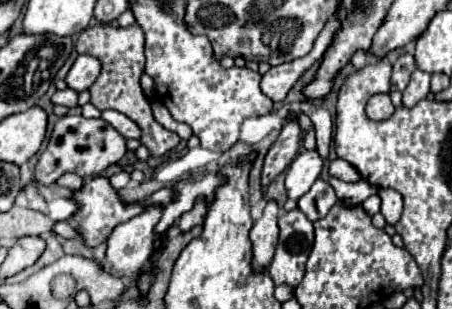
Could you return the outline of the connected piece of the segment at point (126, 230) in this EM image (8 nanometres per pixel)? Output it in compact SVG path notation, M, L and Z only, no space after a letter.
M148 207L144 213L118 225L108 237L102 267L114 277L134 277L150 259L156 239L154 227L162 209Z

